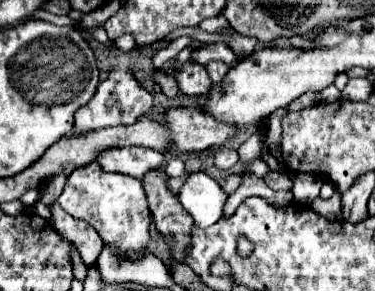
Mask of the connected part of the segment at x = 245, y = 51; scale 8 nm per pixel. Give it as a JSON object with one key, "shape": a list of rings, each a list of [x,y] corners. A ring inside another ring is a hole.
{"shape":[[[236,35],[236,37],[230,41],[230,49],[234,49],[234,53],[238,55],[238,59],[242,59],[242,57],[248,57],[248,55],[254,51],[256,43],[258,43],[258,41],[252,39],[252,37]]]}

